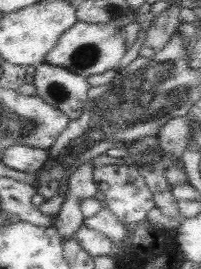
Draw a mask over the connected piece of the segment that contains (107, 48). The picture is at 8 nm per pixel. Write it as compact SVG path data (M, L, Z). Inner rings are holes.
M76 21L72 28L62 33L56 47L47 54L45 61L86 78L114 70L119 67L119 62L128 51L124 33L124 27Z

